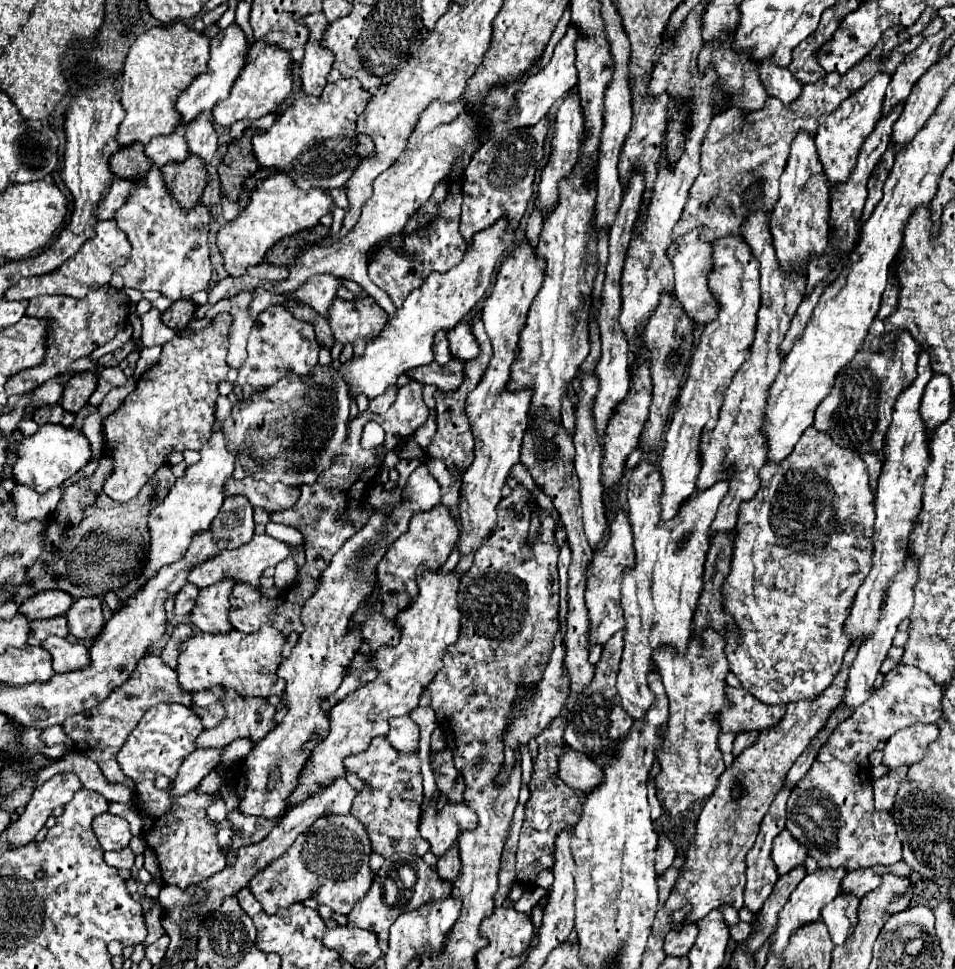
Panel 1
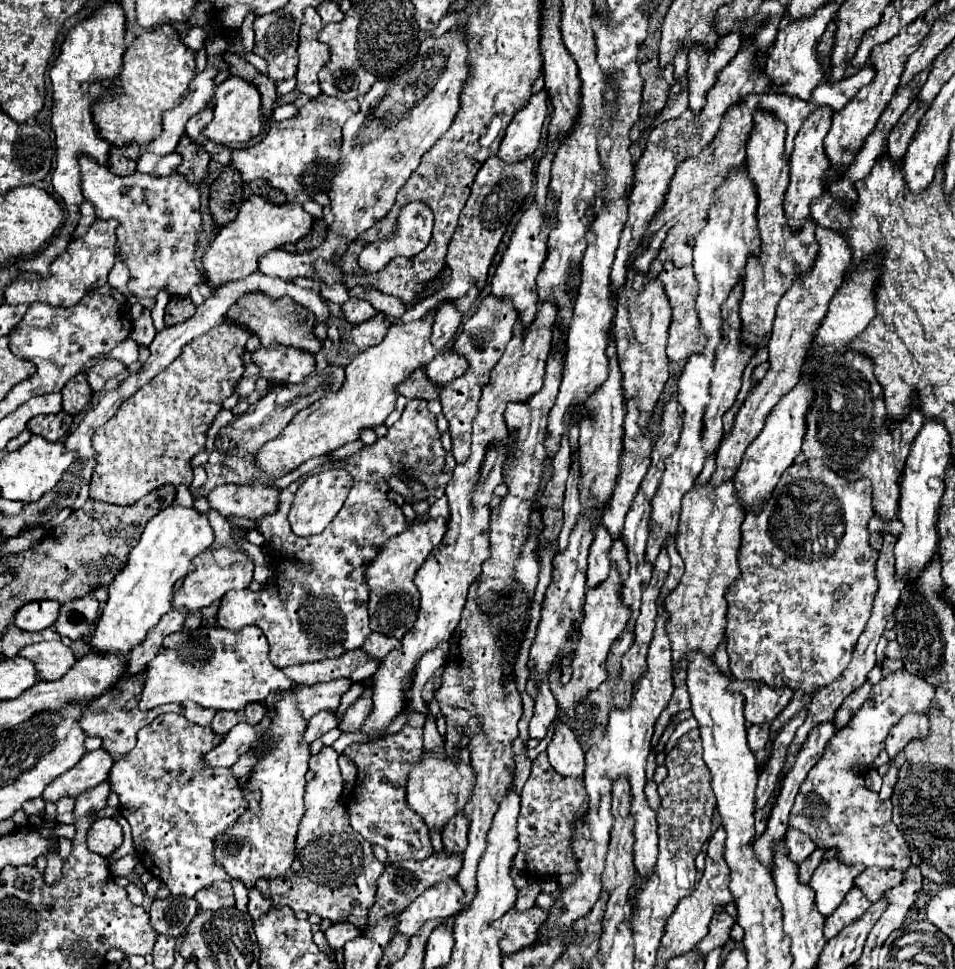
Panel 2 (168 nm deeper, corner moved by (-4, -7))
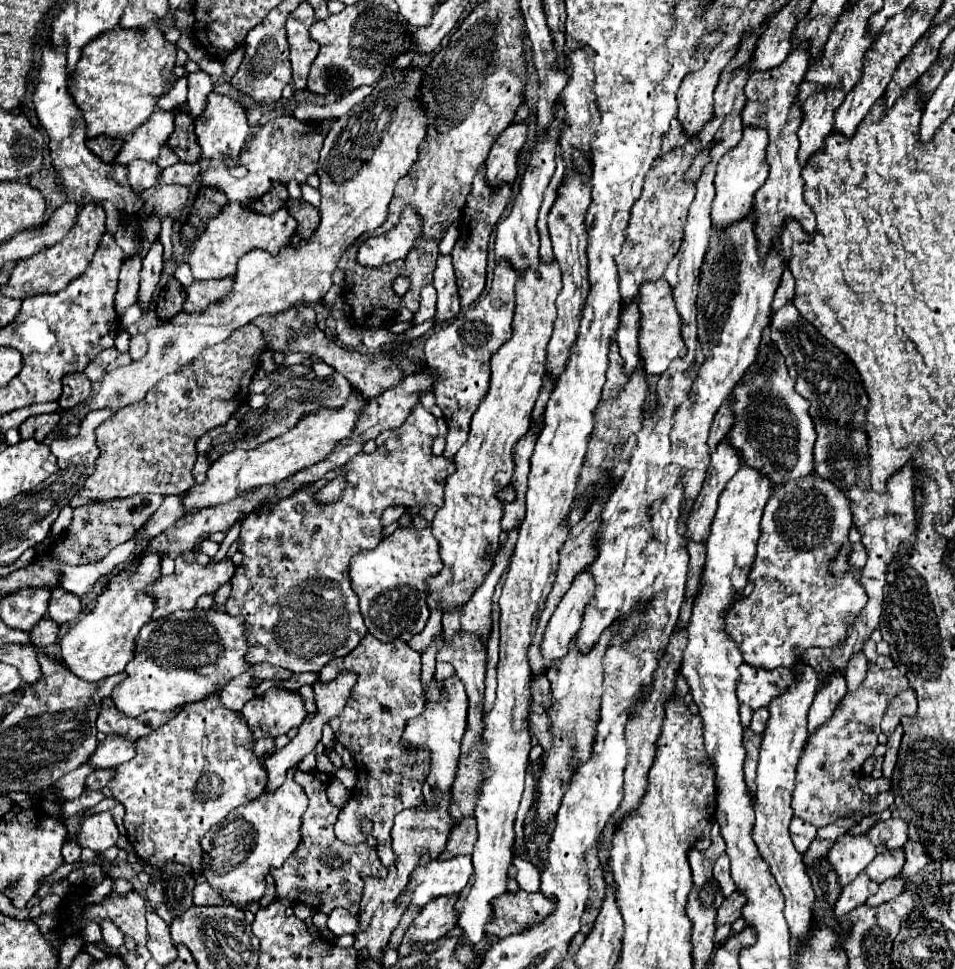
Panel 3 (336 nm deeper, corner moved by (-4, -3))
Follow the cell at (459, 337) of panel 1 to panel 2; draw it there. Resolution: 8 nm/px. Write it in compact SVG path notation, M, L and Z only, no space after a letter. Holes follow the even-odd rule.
M444 350L444 352L438 352L430 364L426 364L424 372L432 384L438 384L438 388L442 388L450 380L462 376L466 368L468 368L466 358L454 354L452 350Z

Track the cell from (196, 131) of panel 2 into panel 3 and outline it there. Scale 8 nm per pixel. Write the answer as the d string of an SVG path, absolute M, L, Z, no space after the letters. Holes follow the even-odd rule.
M194 72L188 76L190 84L188 84L188 110L192 114L194 120L198 120L206 108L206 98L212 92L212 80L206 72Z

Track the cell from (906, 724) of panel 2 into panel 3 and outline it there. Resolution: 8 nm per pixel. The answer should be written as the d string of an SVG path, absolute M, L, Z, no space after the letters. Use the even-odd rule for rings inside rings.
M902 692L902 696L896 696L896 700L890 704L890 708L886 710L886 716L882 720L882 732L886 736L890 736L894 732L894 728L900 724L900 720L904 716L916 716L918 704L916 704L916 696L914 692Z

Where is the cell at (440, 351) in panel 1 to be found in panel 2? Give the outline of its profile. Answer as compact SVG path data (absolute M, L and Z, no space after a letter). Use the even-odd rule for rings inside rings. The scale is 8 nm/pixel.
M444 300L436 306L434 324L432 324L432 346L438 352L450 344L460 322L462 322L462 314L458 312L458 308L454 308L452 300Z

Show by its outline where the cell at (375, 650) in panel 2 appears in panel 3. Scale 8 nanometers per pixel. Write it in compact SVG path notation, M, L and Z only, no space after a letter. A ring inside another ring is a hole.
M366 634L362 642L350 654L342 656L340 660L332 660L332 664L326 664L326 668L322 668L320 672L320 678L332 680L340 670L354 670L358 674L358 686L352 688L352 694L344 706L344 712L338 718L334 718L330 724L332 724L336 740L342 746L346 746L350 752L354 752L352 758L354 758L354 770L358 774L358 782L352 790L350 802L340 810L334 832L338 840L342 842L348 842L348 844L362 842L366 840L366 834L362 832L362 822L370 820L372 830L368 834L378 840L376 852L382 864L390 866L396 860L396 854L390 844L390 828L394 824L394 816L406 808L420 808L424 804L422 782L426 780L426 772L430 770L426 768L426 752L410 752L402 744L402 732L408 720L420 716L420 712L424 710L424 696L422 696L422 686L420 686L420 652L412 650L408 642L402 642L402 640L380 642L378 638Z

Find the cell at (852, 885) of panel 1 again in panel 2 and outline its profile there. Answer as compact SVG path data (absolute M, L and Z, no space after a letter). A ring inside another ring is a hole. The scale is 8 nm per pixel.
M866 868L858 878L856 878L856 886L866 892L866 898L870 902L876 902L888 888L896 886L902 882L904 872L902 870L880 870L880 868Z

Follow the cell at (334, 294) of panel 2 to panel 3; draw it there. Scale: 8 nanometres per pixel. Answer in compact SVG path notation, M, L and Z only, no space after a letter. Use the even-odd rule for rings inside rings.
M394 68L392 74L382 78L372 94L356 104L348 114L334 122L334 128L324 140L318 176L320 176L320 226L310 240L296 246L286 246L278 256L262 248L250 250L238 260L232 294L212 304L200 314L176 314L170 322L150 328L146 332L148 354L130 366L116 368L102 378L100 392L90 404L64 428L66 436L76 436L78 422L90 410L112 408L118 410L126 404L138 402L146 392L166 374L178 372L184 364L194 362L200 350L226 340L236 328L252 322L260 314L278 314L294 304L316 304L334 286L332 274L344 250L366 230L378 228L386 216L394 196L396 182L406 176L418 160L418 148L428 136L430 114L419 96L423 68ZM122 394L122 398L116 398Z

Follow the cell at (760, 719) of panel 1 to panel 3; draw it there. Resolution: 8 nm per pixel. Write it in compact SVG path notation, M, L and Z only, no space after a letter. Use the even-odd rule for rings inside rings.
M750 664L740 666L740 684L738 684L738 700L750 706L752 710L768 708L770 702L782 696L790 684L794 684L794 672L790 668L774 668L774 672L766 672L762 668L750 668Z

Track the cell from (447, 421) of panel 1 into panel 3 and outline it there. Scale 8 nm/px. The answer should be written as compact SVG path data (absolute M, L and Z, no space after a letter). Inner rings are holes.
M496 264L492 288L466 312L454 318L450 324L438 328L432 336L428 336L424 352L426 364L430 368L438 368L438 372L446 372L446 380L434 388L436 404L448 418L448 436L444 456L452 458L458 448L466 442L470 418L478 408L482 396L488 392L490 382L490 358L492 354L510 338L512 334L512 316L514 316L514 284L518 274L508 264Z

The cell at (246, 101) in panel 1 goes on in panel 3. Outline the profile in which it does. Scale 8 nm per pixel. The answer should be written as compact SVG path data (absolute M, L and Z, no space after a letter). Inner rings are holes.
M212 92L206 112L196 122L196 136L198 136L200 150L202 150L202 158L212 158L212 156L222 154L232 160L238 160L238 156L246 150L248 134L250 134L250 126L248 126L248 116L246 116L244 106L230 96Z

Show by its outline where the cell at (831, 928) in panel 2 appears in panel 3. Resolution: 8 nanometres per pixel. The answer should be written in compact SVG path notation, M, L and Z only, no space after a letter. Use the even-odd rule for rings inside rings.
M862 872L858 878L854 878L848 886L842 888L836 904L834 904L834 916L840 918L844 914L848 914L850 910L854 910L856 906L864 904L868 896L878 892L878 884L870 882L870 878Z

